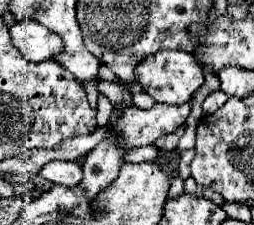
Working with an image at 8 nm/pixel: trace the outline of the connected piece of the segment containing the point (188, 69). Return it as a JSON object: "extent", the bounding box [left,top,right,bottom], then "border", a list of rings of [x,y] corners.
{"extent":[135,49,203,105],"border":[[[161,49],[155,57],[145,59],[137,69],[135,69],[135,79],[137,83],[143,85],[143,89],[157,101],[157,103],[173,103],[181,105],[183,101],[189,101],[191,95],[203,85],[203,69],[193,57],[193,53],[187,51],[169,51]]]}

